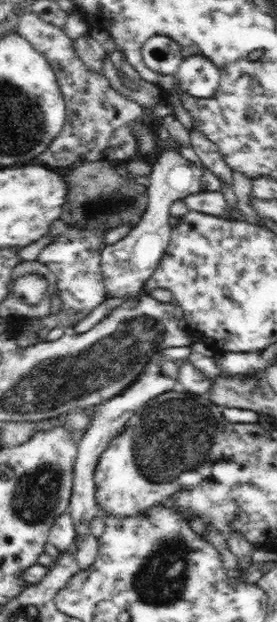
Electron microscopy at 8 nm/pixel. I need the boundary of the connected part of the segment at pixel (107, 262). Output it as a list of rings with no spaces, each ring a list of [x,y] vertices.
[[[176,148],[162,150],[158,161],[153,165],[150,187],[147,188],[148,207],[140,222],[124,239],[102,248],[100,269],[102,269],[107,299],[132,297],[145,289],[145,283],[154,274],[160,260],[164,258],[164,252],[168,248],[174,230],[169,222],[170,209],[177,200],[202,192],[202,175],[202,170],[184,158]]]

